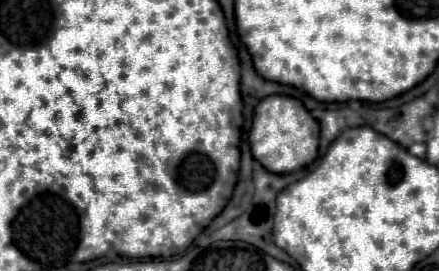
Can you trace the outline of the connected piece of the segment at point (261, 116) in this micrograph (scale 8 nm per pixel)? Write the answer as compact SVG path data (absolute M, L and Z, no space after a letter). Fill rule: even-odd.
M265 97L253 115L249 129L249 147L253 157L271 173L291 173L315 161L319 147L319 123L293 97Z

